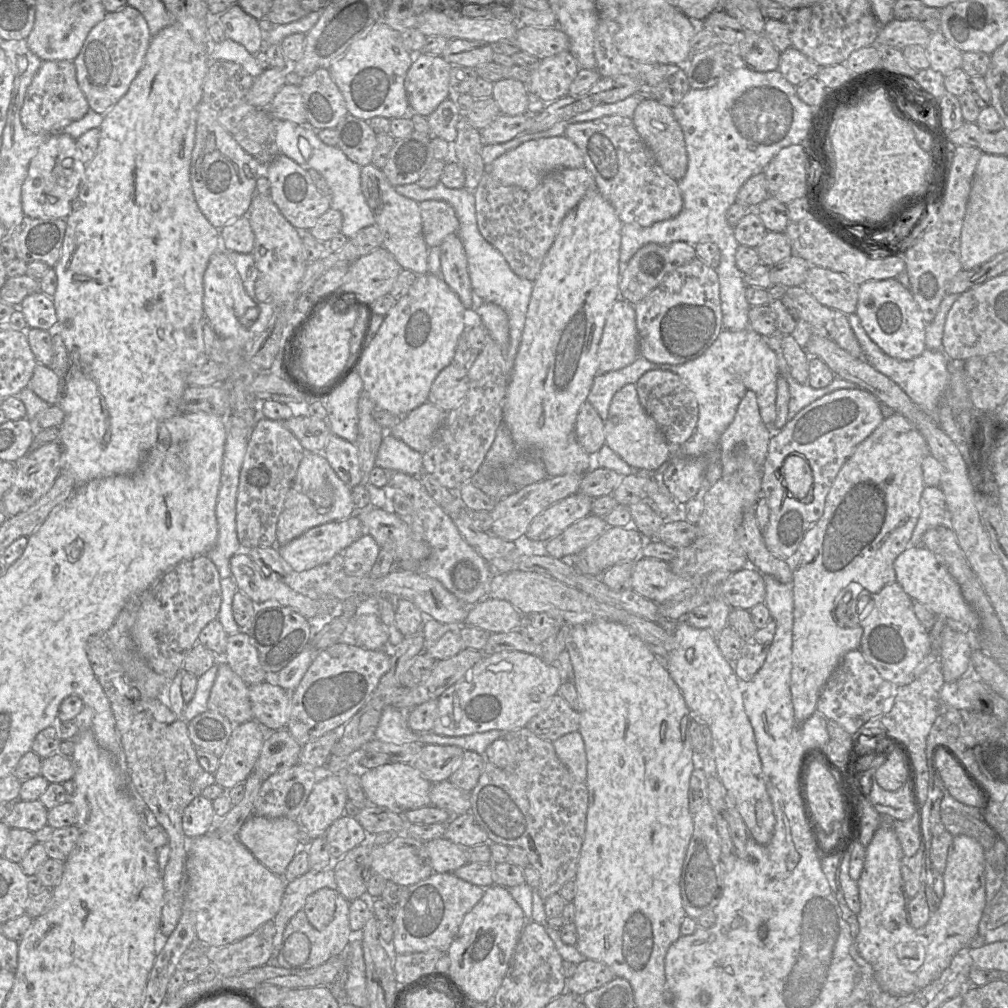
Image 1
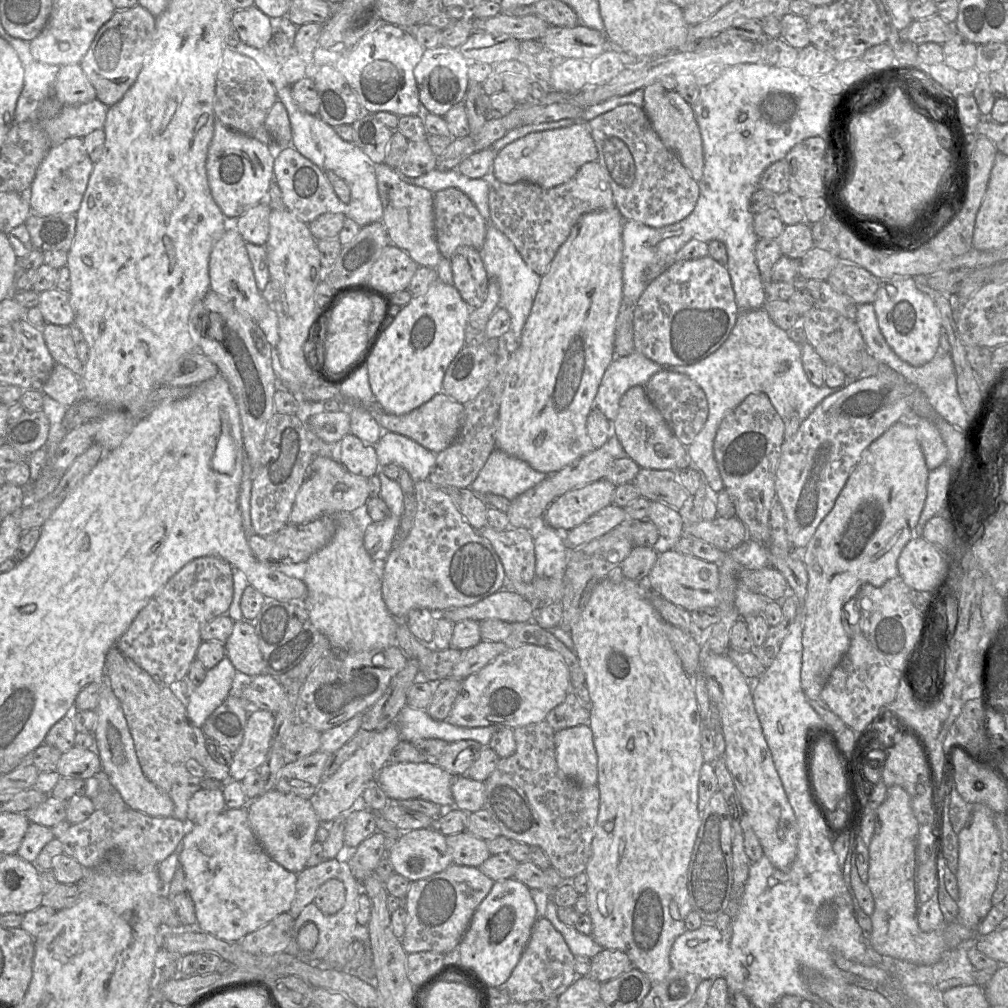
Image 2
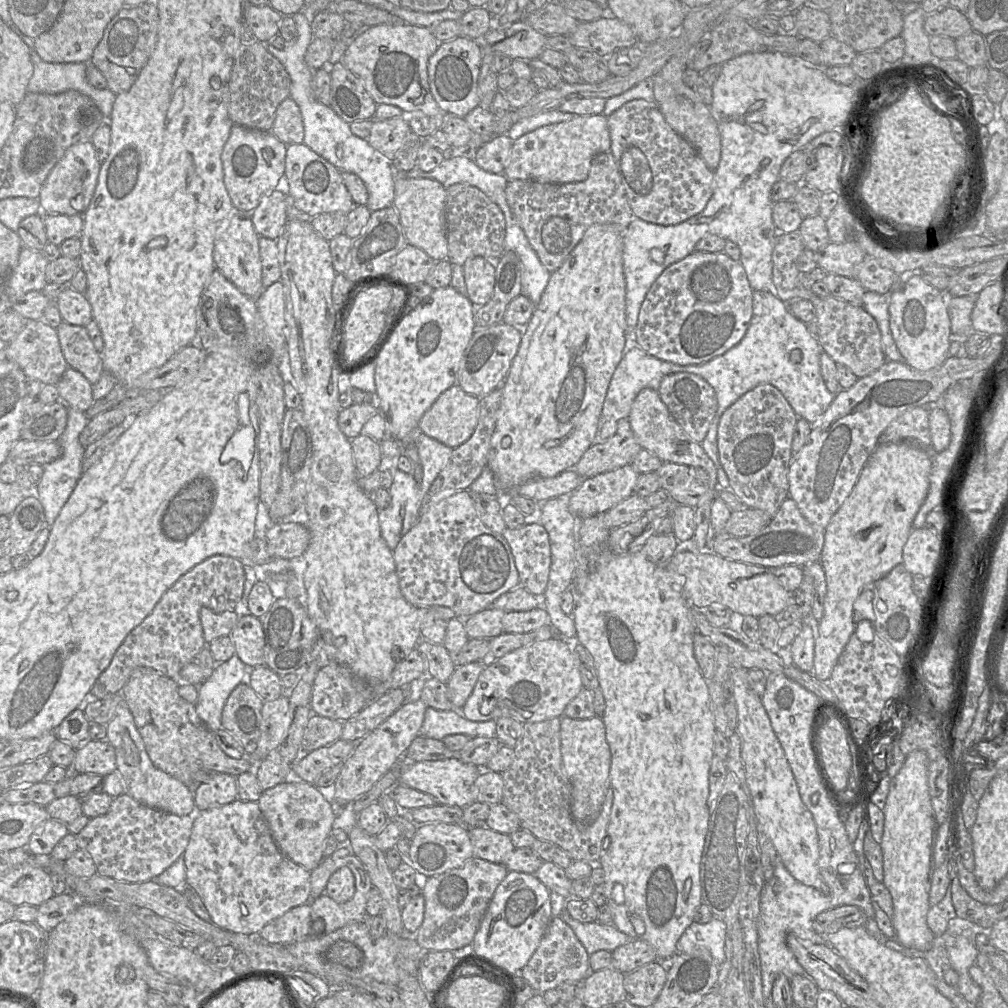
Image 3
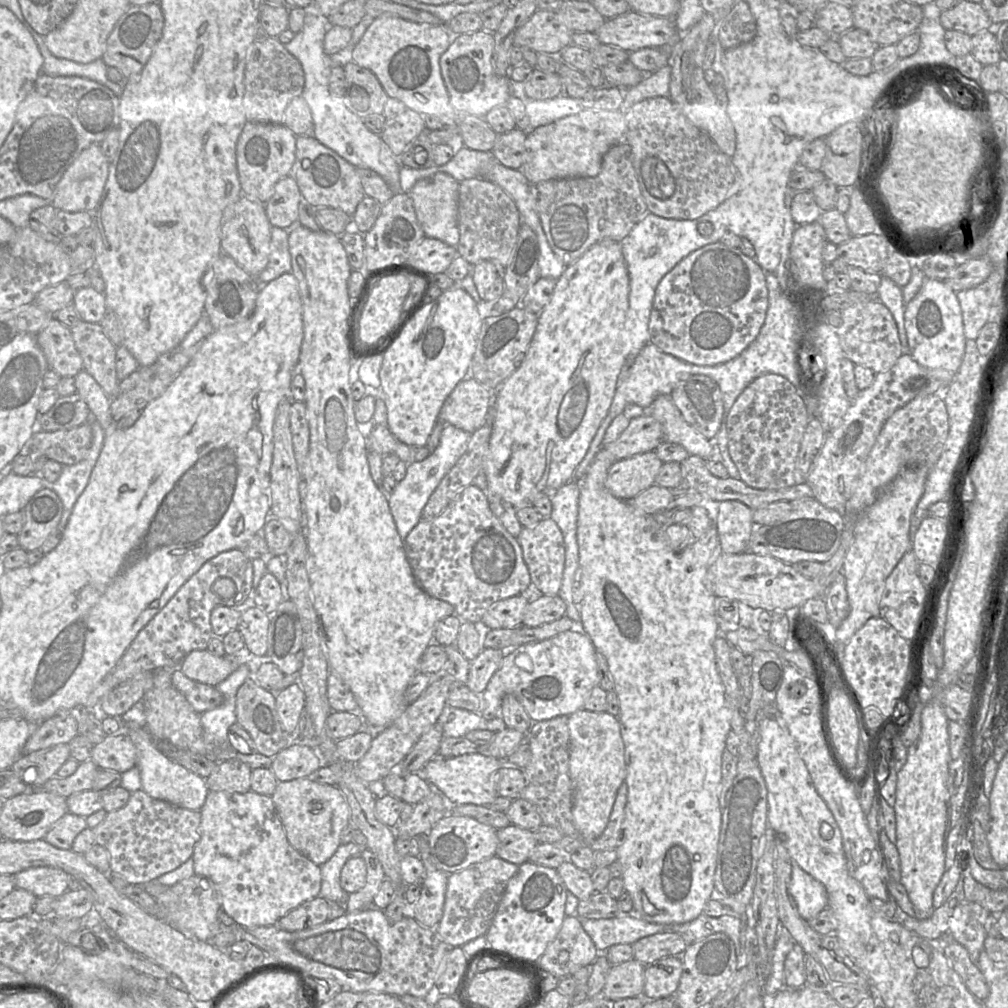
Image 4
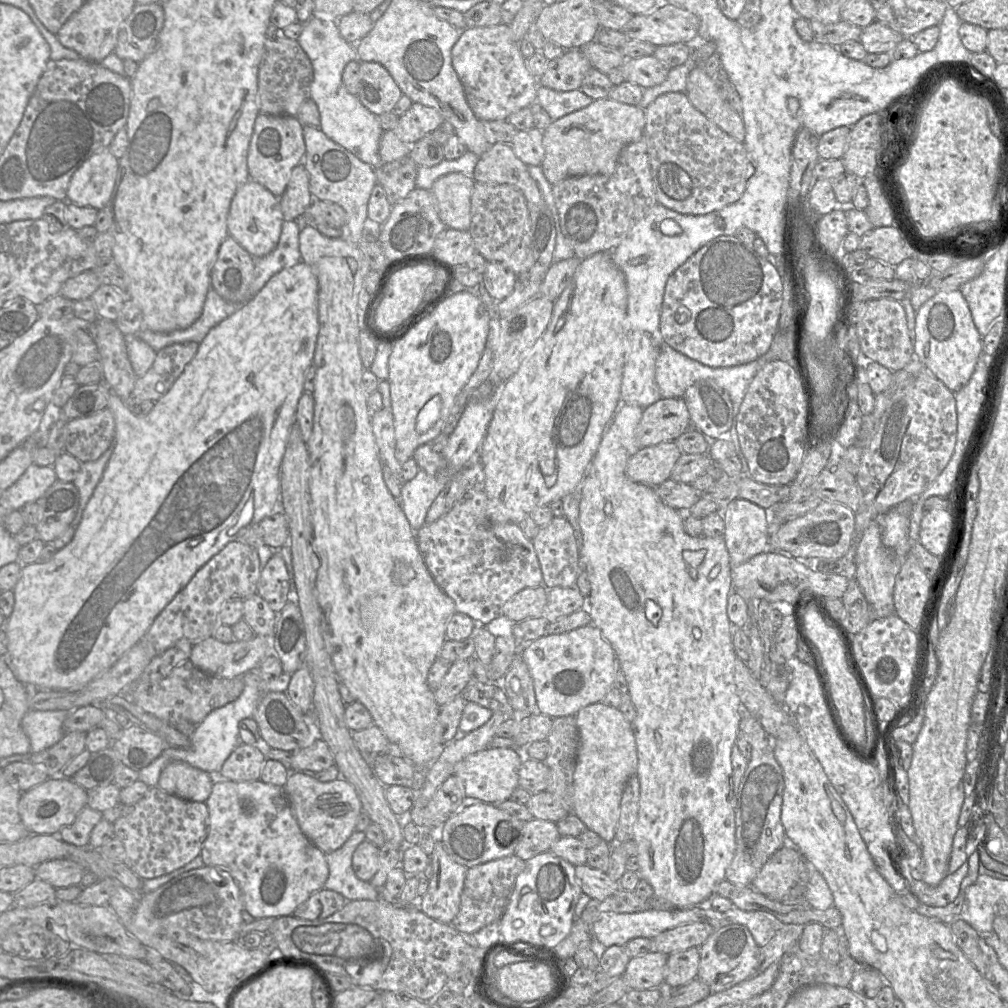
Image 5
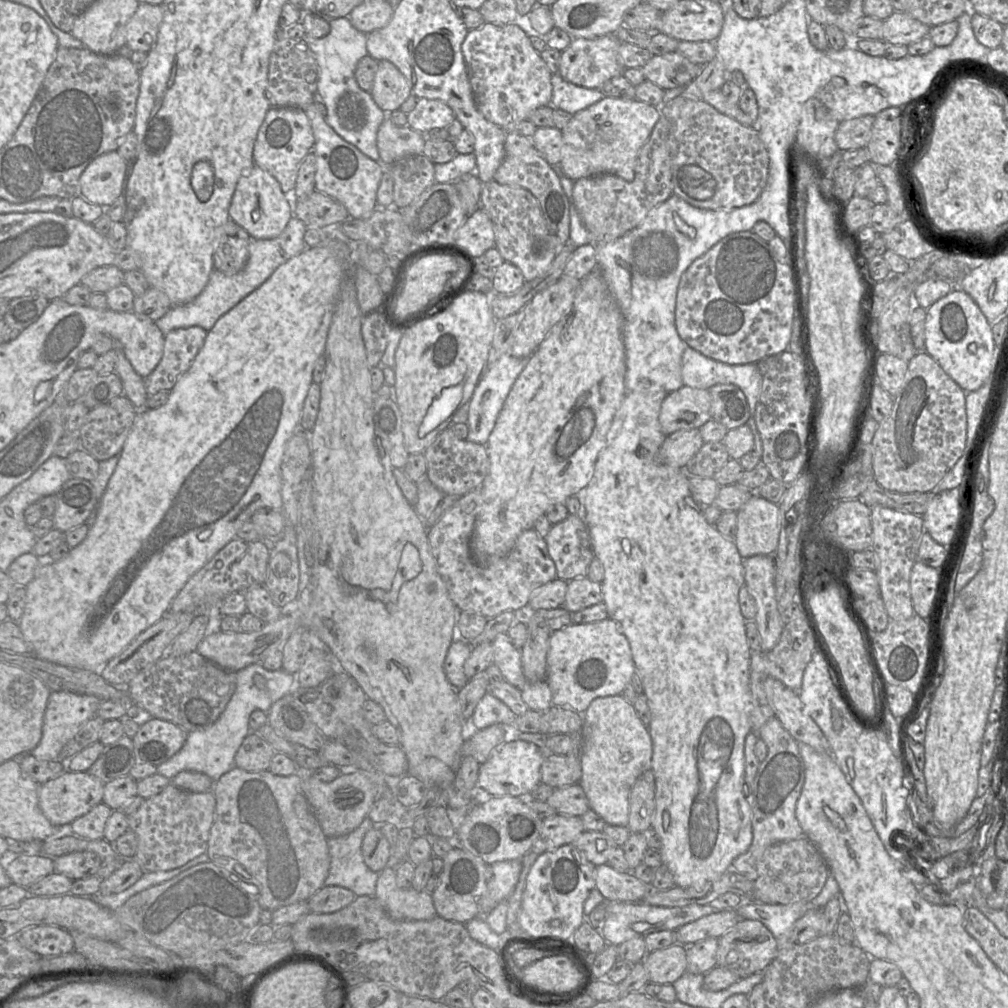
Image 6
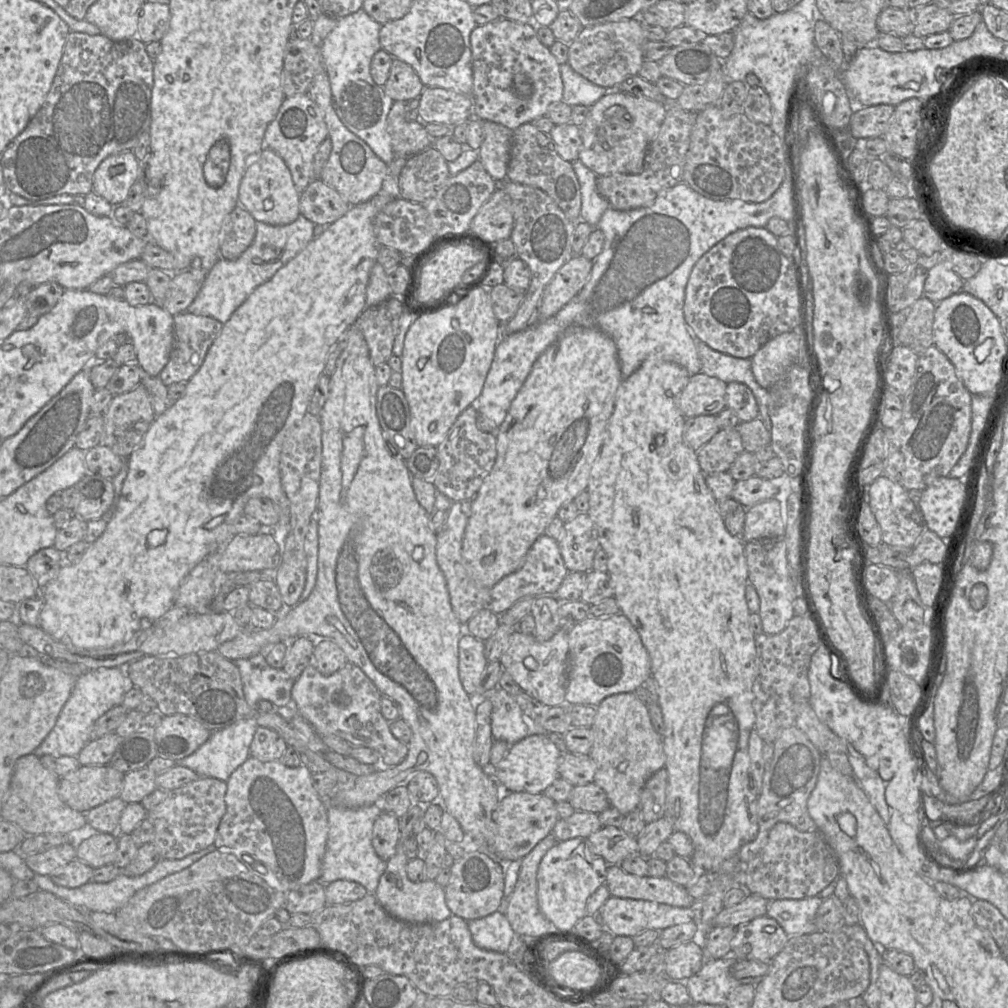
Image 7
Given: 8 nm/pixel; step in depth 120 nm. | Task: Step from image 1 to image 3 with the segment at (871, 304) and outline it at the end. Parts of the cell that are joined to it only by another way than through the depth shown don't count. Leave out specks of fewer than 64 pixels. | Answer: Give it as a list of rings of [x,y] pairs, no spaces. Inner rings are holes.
[[[920,275],[911,277],[890,297],[889,324],[895,344],[905,363],[913,369],[928,371],[948,358],[951,322],[947,307],[938,291]]]

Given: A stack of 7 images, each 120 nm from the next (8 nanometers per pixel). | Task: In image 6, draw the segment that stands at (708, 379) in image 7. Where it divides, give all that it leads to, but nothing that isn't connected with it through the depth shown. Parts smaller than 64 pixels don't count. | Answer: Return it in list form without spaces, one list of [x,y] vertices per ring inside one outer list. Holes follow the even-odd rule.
[[[683,385],[663,400],[659,422],[668,436],[676,431],[699,429],[710,420],[711,397],[708,389]]]

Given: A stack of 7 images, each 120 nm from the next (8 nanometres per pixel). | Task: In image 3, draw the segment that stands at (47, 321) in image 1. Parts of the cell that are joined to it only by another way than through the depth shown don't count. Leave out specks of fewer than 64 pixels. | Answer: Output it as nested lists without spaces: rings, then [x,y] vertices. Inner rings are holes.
[[[72,287],[64,289],[52,302],[55,303],[66,323],[85,326],[93,320],[92,308],[86,295]]]

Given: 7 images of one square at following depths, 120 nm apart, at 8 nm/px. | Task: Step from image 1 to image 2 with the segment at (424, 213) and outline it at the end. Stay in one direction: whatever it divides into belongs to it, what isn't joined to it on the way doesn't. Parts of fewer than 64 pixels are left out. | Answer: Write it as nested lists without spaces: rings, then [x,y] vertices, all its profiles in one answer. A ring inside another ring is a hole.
[[[457,188],[440,190],[433,196],[434,230],[438,249],[450,259],[459,247],[480,250],[485,242],[489,223],[482,217],[470,198]]]

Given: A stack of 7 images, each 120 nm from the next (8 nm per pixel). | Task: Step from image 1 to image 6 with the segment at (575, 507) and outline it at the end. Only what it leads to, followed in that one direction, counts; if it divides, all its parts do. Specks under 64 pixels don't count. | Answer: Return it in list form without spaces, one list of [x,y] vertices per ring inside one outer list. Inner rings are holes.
[[[699,429],[676,431],[666,436],[658,452],[658,461],[671,467],[685,468],[702,445]]]

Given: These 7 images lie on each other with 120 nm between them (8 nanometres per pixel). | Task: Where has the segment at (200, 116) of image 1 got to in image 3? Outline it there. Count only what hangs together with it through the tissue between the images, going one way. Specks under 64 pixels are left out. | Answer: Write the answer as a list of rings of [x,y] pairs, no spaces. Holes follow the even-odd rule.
[[[233,125],[221,154],[224,184],[235,209],[253,212],[275,190],[285,172],[287,145],[271,132]]]

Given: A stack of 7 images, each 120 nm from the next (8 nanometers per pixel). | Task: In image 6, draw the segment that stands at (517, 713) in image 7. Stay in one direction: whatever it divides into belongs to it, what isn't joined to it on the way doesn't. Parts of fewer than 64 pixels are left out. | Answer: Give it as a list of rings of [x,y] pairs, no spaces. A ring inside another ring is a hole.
[[[486,693],[477,703],[471,721],[477,729],[483,729],[493,724],[514,725],[516,717],[503,702]]]

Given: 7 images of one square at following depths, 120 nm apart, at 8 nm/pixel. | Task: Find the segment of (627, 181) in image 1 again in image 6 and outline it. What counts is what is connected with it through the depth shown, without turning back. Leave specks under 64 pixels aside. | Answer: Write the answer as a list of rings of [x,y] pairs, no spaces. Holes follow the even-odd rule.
[[[682,95],[666,100],[660,107],[660,116],[666,116],[673,126],[676,154],[671,161],[672,194],[701,209],[732,209],[754,202],[766,185],[769,172],[769,154],[752,127],[719,112],[702,99],[689,99]]]

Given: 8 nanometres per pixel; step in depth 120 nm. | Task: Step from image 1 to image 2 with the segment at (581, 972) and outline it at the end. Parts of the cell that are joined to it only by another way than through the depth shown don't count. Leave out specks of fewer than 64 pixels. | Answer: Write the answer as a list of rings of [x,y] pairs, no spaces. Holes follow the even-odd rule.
[[[603,949],[592,957],[590,972],[585,976],[603,983],[634,968],[634,964],[624,952],[615,949]]]

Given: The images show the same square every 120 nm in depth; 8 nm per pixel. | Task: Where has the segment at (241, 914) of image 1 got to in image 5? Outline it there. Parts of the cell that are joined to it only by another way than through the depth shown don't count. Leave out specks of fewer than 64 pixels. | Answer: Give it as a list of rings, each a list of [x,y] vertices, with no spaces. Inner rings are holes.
[[[218,777],[205,803],[209,819],[201,858],[205,866],[222,868],[232,876],[242,893],[245,910],[254,919],[292,915],[300,904],[324,888],[329,875],[326,854],[301,831],[283,787],[260,779],[235,782]]]

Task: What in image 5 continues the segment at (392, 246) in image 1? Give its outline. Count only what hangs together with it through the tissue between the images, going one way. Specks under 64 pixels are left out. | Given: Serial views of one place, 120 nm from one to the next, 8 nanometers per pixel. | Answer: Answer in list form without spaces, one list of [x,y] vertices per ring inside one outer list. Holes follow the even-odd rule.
[[[450,173],[437,179],[431,187],[436,198],[441,221],[449,229],[468,231],[471,223],[471,195],[473,178]]]

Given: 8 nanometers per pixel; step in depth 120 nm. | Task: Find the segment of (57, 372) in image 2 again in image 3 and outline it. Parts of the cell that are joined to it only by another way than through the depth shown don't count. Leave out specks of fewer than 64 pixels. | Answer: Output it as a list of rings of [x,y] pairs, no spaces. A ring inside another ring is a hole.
[[[68,367],[56,383],[60,401],[68,407],[86,411],[94,402],[92,384],[78,370]]]

